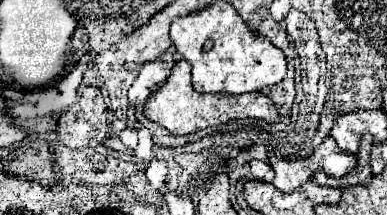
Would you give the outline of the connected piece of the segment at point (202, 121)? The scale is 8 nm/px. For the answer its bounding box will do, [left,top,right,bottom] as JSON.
[142,59,280,135]

